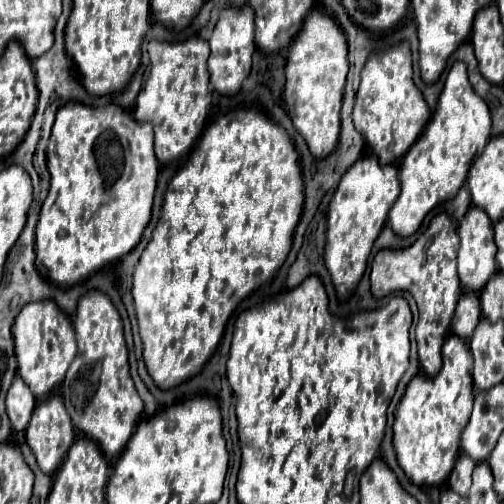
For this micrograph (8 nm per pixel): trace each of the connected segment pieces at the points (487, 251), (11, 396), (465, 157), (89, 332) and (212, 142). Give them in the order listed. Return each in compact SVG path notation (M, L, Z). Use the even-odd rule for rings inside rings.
M471 206L469 212L463 216L459 222L459 252L457 252L457 262L459 262L459 280L461 288L465 292L475 292L483 290L483 286L489 282L491 274L497 272L497 262L495 262L495 242L493 242L493 222L487 218L485 210L479 210L477 206Z
M17 376L7 394L7 416L11 420L11 428L15 434L25 432L33 408L35 408L35 396L31 394L31 390L27 390L25 382L21 382L21 378Z
M455 62L443 94L439 98L437 110L415 142L411 150L405 154L399 180L401 194L389 210L389 226L401 238L407 238L417 232L423 218L441 202L451 200L459 188L467 180L467 172L475 158L483 152L487 140L491 136L491 114L487 104L475 94L467 80L467 66L463 62Z
M91 290L79 300L73 326L77 332L79 360L73 360L61 386L65 406L77 430L95 440L103 454L119 456L143 412L143 400L139 398L129 374L121 316L107 294Z
M257 108L229 112L205 130L185 166L171 178L161 220L133 274L131 296L143 342L143 360L161 390L175 388L203 370L237 304L271 280L287 260L301 208L303 178L297 150L287 132L275 126L267 114Z

